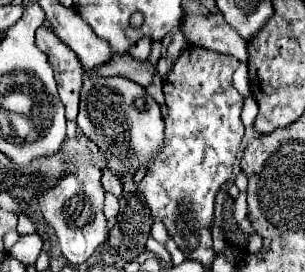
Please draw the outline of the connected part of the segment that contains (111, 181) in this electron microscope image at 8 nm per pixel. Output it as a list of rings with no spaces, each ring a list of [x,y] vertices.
[[[102,167],[102,187],[104,187],[104,191],[114,193],[116,197],[120,197],[120,193],[122,193],[120,177],[116,177],[108,167]]]

